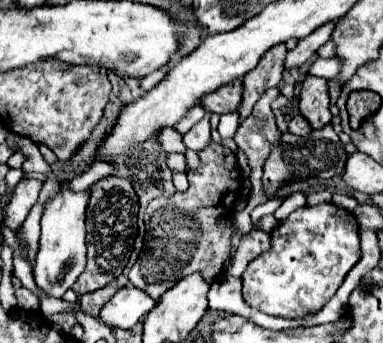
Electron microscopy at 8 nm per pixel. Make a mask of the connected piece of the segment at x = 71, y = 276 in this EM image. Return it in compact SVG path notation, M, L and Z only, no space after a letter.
M61 187L61 191L47 203L41 217L41 241L33 265L33 279L37 289L49 297L63 297L67 289L77 281L85 269L85 207L87 191L73 193Z

